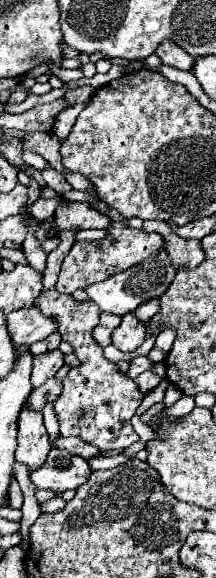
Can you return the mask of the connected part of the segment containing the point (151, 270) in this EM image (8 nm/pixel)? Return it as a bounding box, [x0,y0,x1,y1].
[87,249,177,315]

